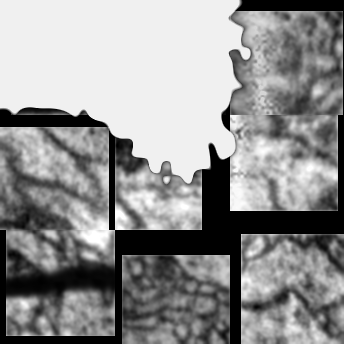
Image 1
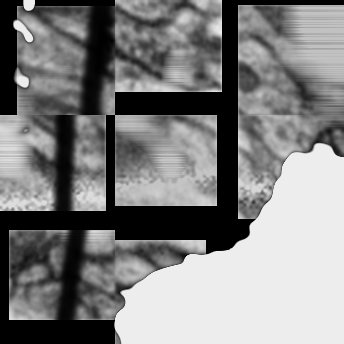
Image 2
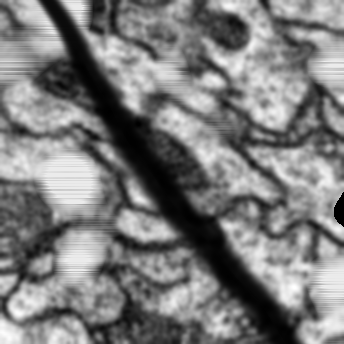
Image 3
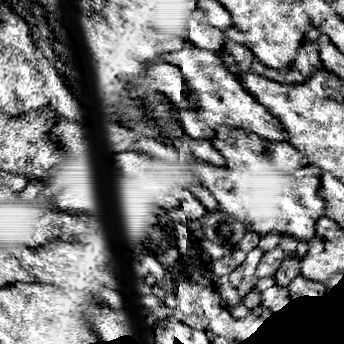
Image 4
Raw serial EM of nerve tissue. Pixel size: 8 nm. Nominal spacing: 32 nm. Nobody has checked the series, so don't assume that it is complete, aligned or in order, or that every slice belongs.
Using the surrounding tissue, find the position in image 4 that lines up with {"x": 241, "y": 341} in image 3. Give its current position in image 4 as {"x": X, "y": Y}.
{"x": 151, "y": 300}

